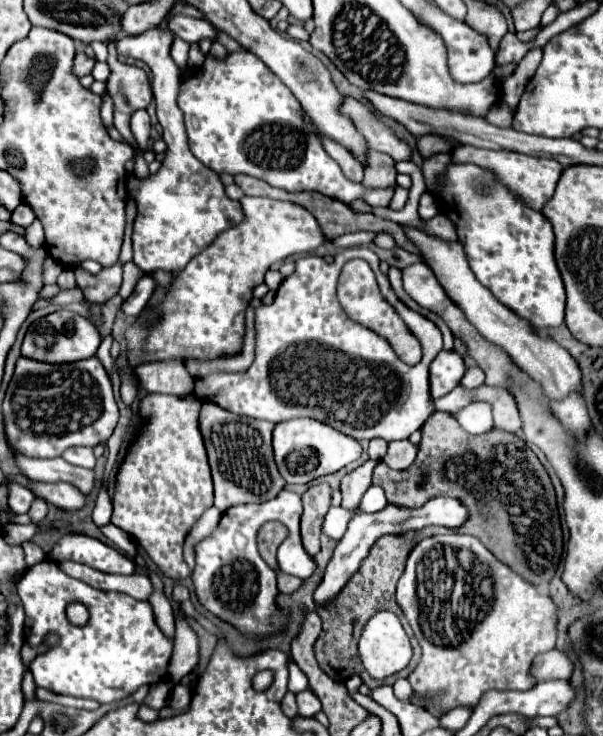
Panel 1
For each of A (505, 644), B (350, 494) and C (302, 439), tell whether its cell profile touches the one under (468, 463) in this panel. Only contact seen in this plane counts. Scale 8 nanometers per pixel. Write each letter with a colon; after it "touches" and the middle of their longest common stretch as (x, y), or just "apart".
A: touches (503, 562)
B: touches (372, 473)
C: apart

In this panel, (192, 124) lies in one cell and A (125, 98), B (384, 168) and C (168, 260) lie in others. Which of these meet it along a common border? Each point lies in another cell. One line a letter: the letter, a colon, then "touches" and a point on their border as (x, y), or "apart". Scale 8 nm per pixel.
A: apart
B: touches (376, 188)
C: touches (186, 134)

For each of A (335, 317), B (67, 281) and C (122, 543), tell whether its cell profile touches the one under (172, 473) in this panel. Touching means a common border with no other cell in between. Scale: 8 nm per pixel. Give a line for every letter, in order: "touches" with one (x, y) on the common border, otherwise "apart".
A: touches (197, 397)
B: apart
C: touches (125, 532)

